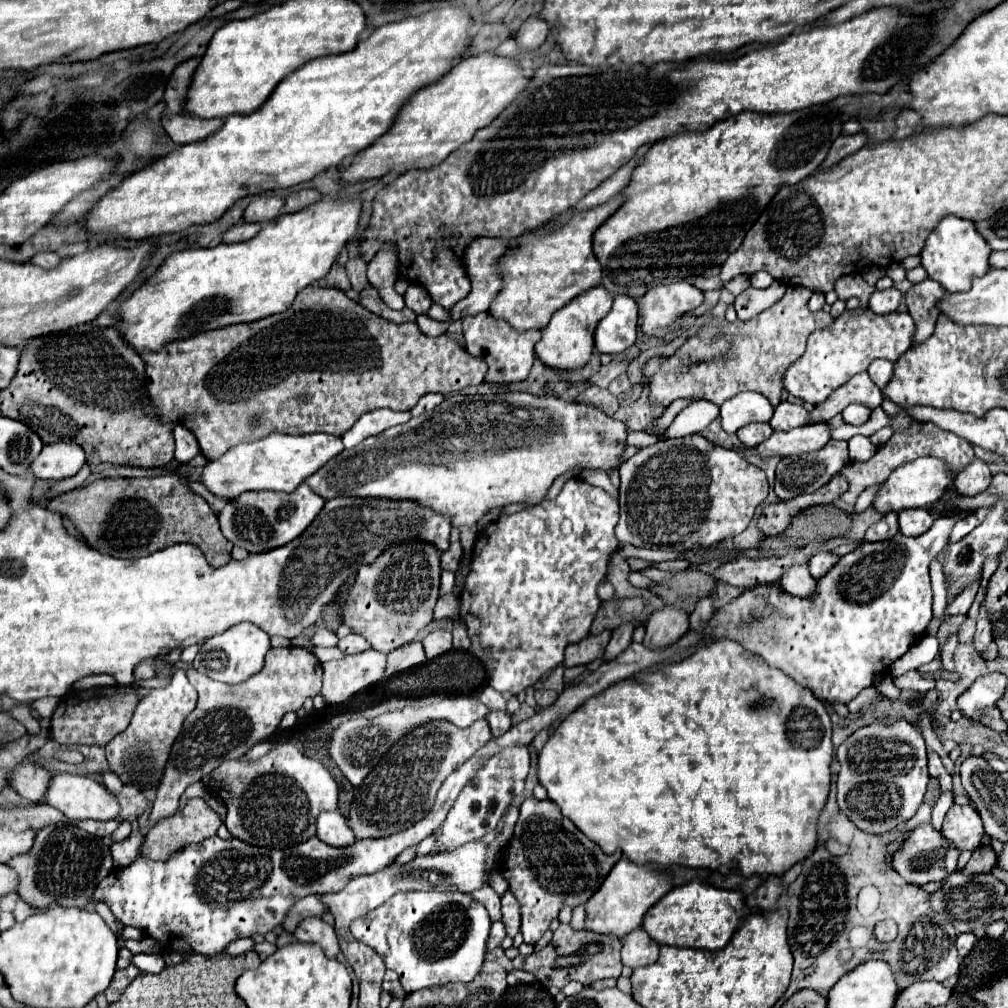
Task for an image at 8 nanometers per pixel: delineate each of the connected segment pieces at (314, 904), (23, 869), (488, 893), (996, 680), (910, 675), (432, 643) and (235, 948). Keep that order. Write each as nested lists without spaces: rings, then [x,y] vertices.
[[[308,895],[308,897],[300,899],[300,901],[288,911],[288,917],[284,919],[282,927],[284,927],[284,931],[292,933],[300,921],[304,921],[306,917],[322,915],[324,911],[326,911],[326,907],[324,907],[320,895]]]
[[[58,823],[38,831],[32,849],[16,855],[8,865],[18,873],[18,893],[28,905],[46,909],[50,903],[58,903],[62,907],[86,909],[96,885],[112,871],[112,855],[106,839],[90,835],[80,827]]]
[[[484,885],[482,889],[476,889],[476,893],[472,893],[472,899],[476,899],[478,903],[482,903],[490,915],[492,921],[500,921],[502,913],[500,913],[500,897],[494,893],[494,889],[490,889],[490,885]]]
[[[988,673],[976,679],[976,683],[964,695],[958,697],[958,705],[968,717],[978,721],[980,709],[996,705],[996,701],[1004,695],[1004,691],[1006,691],[1006,677],[1002,673]]]
[[[912,669],[912,671],[908,671],[906,675],[896,677],[896,679],[894,679],[894,685],[900,687],[900,689],[914,689],[914,691],[926,693],[926,691],[930,691],[936,683],[934,683],[934,679],[926,679],[926,677],[922,677],[918,671]]]
[[[444,629],[432,631],[432,633],[426,635],[426,639],[422,641],[422,645],[424,645],[424,653],[426,653],[428,659],[438,657],[438,655],[450,651],[450,647],[452,647],[452,633],[444,631]]]
[[[236,939],[236,941],[232,941],[232,945],[228,945],[228,949],[224,949],[224,953],[228,953],[228,955],[242,955],[242,953],[252,951],[252,947],[254,947],[252,939]]]

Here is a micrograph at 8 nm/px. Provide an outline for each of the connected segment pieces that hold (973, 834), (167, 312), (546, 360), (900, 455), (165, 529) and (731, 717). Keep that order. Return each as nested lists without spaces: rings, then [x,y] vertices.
[[[952,805],[946,813],[944,837],[958,849],[958,851],[974,851],[980,847],[984,837],[980,815],[972,805]]]
[[[322,199],[298,213],[280,215],[268,221],[262,231],[242,243],[220,243],[210,249],[184,249],[166,257],[166,261],[156,269],[156,273],[142,283],[126,301],[120,303],[118,315],[120,323],[116,329],[124,333],[124,339],[136,353],[160,351],[164,345],[194,337],[202,331],[212,331],[236,323],[252,323],[276,313],[284,313],[298,291],[310,283],[322,279],[332,263],[336,261],[340,249],[356,235],[360,217],[360,201],[344,199]]]
[[[602,285],[582,293],[574,301],[570,301],[568,307],[562,307],[560,311],[554,313],[552,321],[542,331],[542,339],[536,345],[536,357],[546,367],[556,369],[556,371],[582,369],[590,361],[590,357],[594,353],[594,331],[596,331],[596,325],[608,315],[610,307],[612,307],[612,297]]]
[[[914,421],[908,429],[894,433],[894,435],[888,439],[888,443],[884,443],[882,447],[878,447],[876,455],[874,455],[870,461],[860,463],[860,465],[858,465],[858,463],[852,463],[852,465],[846,465],[846,467],[840,471],[840,475],[844,475],[844,477],[850,481],[850,489],[848,489],[840,499],[842,499],[844,503],[848,503],[848,505],[854,505],[856,499],[858,499],[858,495],[860,495],[866,487],[884,483],[896,467],[900,467],[900,465],[904,465],[904,463],[908,463],[908,461],[914,461],[916,457],[924,457],[924,455],[932,455],[932,457],[938,457],[938,459],[948,461],[948,467],[950,467],[954,473],[960,473],[960,471],[962,471],[968,463],[972,463],[972,459],[974,459],[972,445],[970,445],[966,439],[962,439],[962,437],[950,433],[950,431],[944,431],[944,429],[940,429],[938,425],[934,425],[934,423],[920,423],[920,421]]]
[[[180,467],[180,475],[172,471],[172,473],[166,473],[160,477],[100,479],[86,487],[78,487],[70,493],[64,493],[64,495],[52,499],[46,505],[46,509],[68,515],[72,519],[72,523],[80,529],[80,533],[84,535],[84,539],[90,547],[98,549],[104,555],[112,555],[112,557],[122,557],[122,559],[146,557],[154,551],[166,549],[168,545],[186,541],[186,543],[198,545],[204,551],[204,555],[208,557],[212,567],[222,567],[230,561],[230,553],[234,547],[218,529],[218,519],[216,519],[216,513],[210,509],[210,505],[188,487],[188,469],[186,467]]]
[[[716,639],[712,641],[710,645],[704,645],[704,647],[698,647],[696,653],[680,663],[674,663],[674,665],[664,665],[662,669],[658,669],[656,673],[640,673],[636,679],[628,681],[618,681],[616,685],[608,687],[606,691],[602,691],[600,695],[588,699],[584,705],[580,705],[576,711],[572,711],[566,721],[550,735],[548,743],[544,745],[544,749],[540,751],[538,755],[538,779],[540,783],[546,787],[548,791],[548,797],[560,805],[562,809],[562,815],[568,817],[586,837],[592,837],[592,841],[596,841],[596,845],[600,845],[600,849],[604,849],[604,853],[614,853],[616,849],[622,849],[622,853],[632,861],[632,863],[638,863],[638,865],[646,865],[646,863],[654,863],[654,865],[686,865],[686,867],[704,867],[704,869],[712,869],[712,871],[718,871],[722,875],[730,875],[730,873],[740,873],[744,877],[748,875],[776,875],[776,877],[782,877],[782,873],[786,873],[792,865],[796,865],[798,861],[802,861],[804,857],[810,857],[818,845],[818,817],[820,817],[820,811],[824,809],[826,805],[826,799],[828,799],[828,793],[830,793],[830,781],[832,781],[832,773],[830,773],[830,765],[834,761],[834,747],[832,747],[832,741],[830,741],[830,735],[832,735],[832,723],[830,723],[830,715],[826,711],[826,707],[822,705],[820,699],[816,699],[806,687],[802,687],[800,683],[796,683],[794,679],[790,679],[784,671],[780,669],[774,669],[770,667],[760,655],[754,655],[754,653],[748,653],[746,649],[740,649],[740,643],[732,641],[732,639]]]

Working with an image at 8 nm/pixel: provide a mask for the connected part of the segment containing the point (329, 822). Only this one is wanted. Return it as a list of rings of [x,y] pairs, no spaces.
[[[340,811],[320,813],[316,827],[318,827],[316,837],[320,841],[332,845],[332,847],[348,847],[356,841],[352,829],[348,827],[348,823],[346,823],[346,819],[342,817]]]

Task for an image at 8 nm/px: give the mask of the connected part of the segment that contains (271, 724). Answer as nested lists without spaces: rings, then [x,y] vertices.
[[[278,647],[278,649],[270,649],[266,653],[266,665],[260,673],[252,675],[248,681],[240,683],[240,685],[226,685],[220,681],[214,681],[202,673],[198,673],[196,669],[188,669],[188,681],[196,687],[198,691],[198,705],[196,709],[190,713],[190,717],[184,721],[182,733],[178,735],[166,771],[164,771],[164,779],[156,791],[156,801],[150,813],[150,821],[148,821],[148,829],[162,817],[174,815],[178,809],[178,801],[182,797],[182,793],[186,791],[188,785],[198,783],[202,777],[210,775],[212,769],[216,769],[222,761],[226,759],[240,759],[242,755],[248,753],[248,749],[260,741],[264,741],[266,737],[270,737],[274,733],[274,729],[280,725],[282,717],[288,711],[298,711],[302,707],[302,703],[308,697],[316,697],[320,693],[322,687],[322,665],[320,661],[314,657],[312,651],[302,649],[302,647]]]

